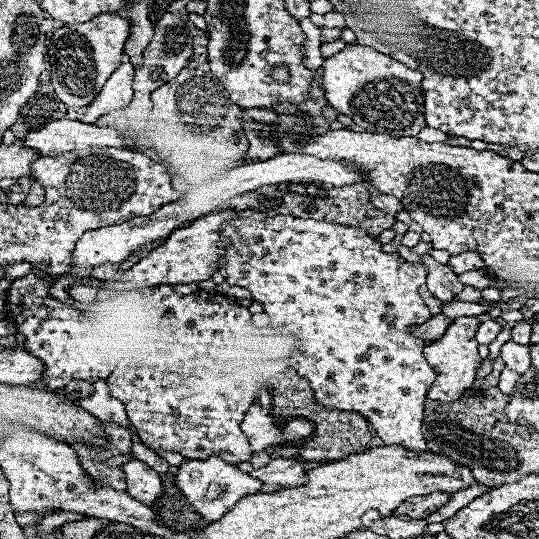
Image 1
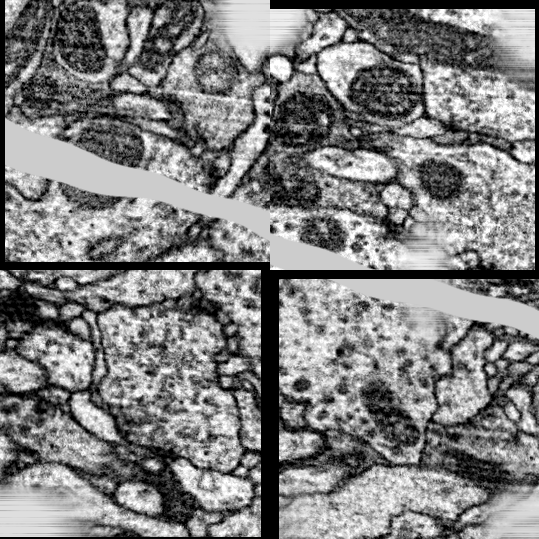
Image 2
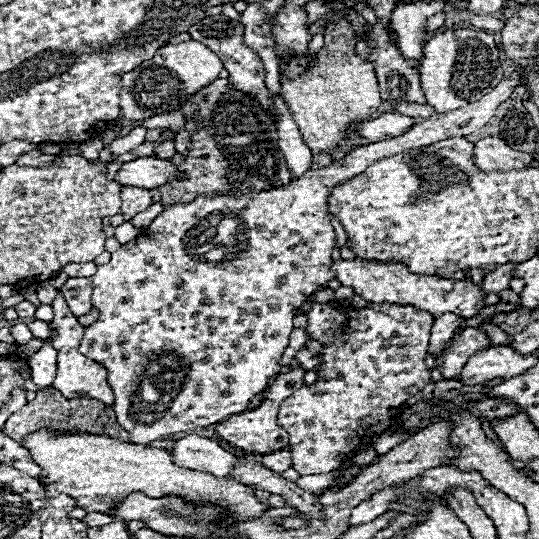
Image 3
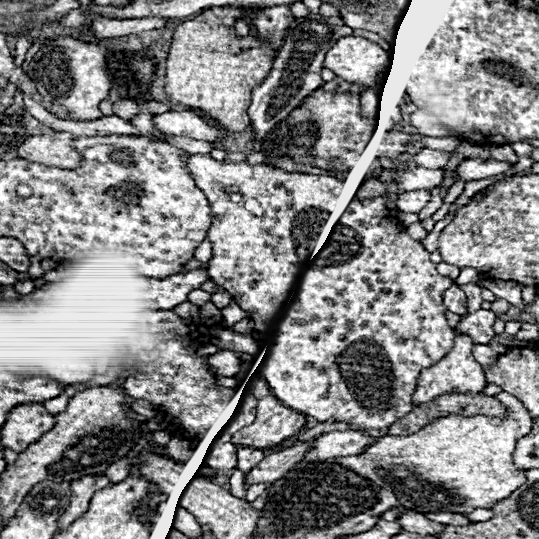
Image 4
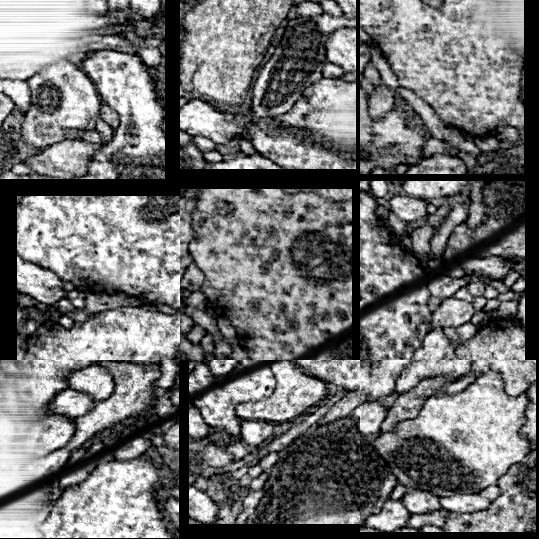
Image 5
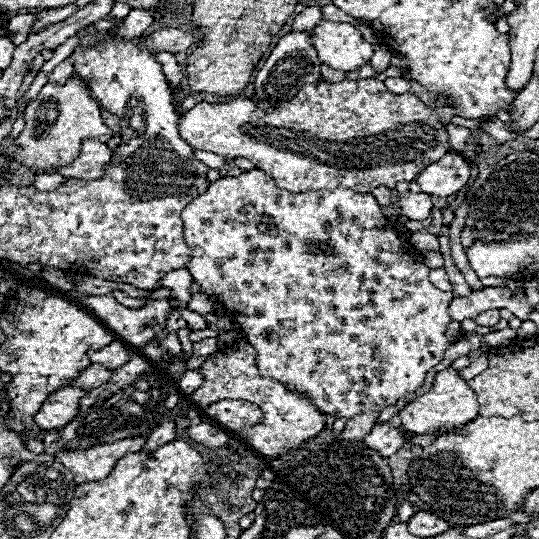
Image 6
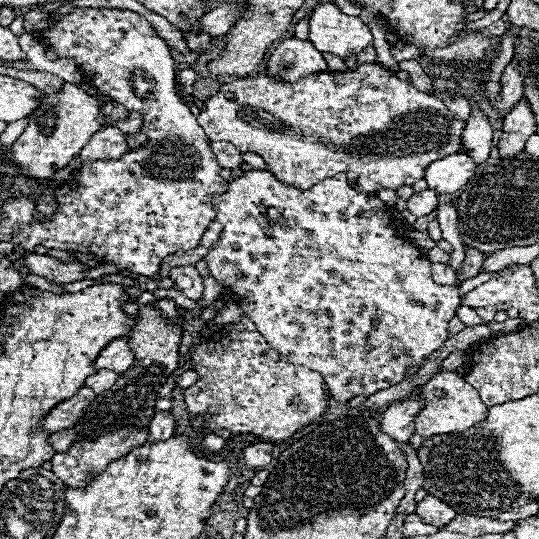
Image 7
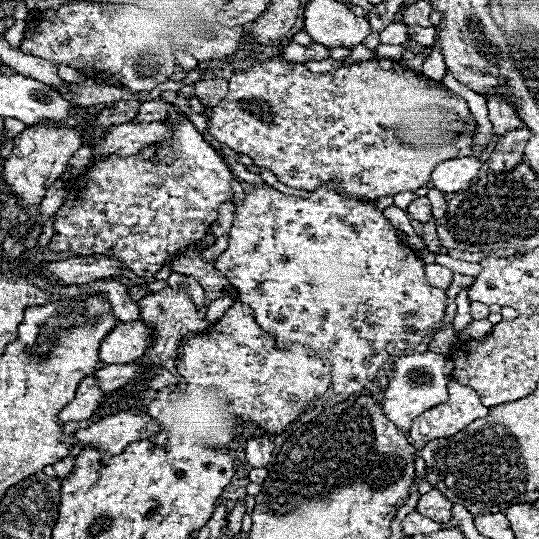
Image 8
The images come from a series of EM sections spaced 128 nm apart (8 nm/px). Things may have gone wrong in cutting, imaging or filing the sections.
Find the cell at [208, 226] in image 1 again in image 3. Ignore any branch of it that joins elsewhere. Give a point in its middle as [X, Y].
[388, 282]

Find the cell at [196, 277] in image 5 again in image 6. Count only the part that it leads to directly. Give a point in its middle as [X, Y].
[179, 280]

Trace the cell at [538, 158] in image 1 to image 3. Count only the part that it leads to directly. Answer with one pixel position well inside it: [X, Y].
[33, 158]

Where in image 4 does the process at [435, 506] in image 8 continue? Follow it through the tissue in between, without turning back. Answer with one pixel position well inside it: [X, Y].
[413, 522]

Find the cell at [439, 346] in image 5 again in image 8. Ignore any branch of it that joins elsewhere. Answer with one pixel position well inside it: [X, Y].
[453, 417]

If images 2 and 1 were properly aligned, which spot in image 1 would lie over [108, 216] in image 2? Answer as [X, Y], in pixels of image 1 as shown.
[108, 211]

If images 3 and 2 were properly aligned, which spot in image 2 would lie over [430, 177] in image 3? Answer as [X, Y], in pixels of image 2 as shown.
[118, 153]

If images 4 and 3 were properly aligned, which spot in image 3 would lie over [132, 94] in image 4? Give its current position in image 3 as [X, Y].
[405, 96]

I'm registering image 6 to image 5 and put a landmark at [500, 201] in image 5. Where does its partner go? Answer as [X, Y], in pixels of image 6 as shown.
[503, 192]

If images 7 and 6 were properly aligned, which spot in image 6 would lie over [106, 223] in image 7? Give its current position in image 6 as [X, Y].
[96, 237]

